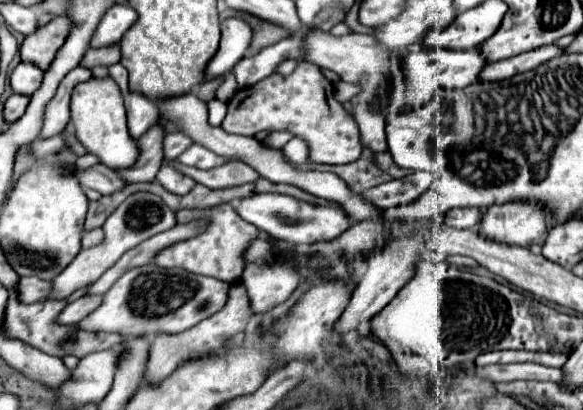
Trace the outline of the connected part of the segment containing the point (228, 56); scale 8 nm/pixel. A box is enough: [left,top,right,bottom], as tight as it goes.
[205,19,251,81]

